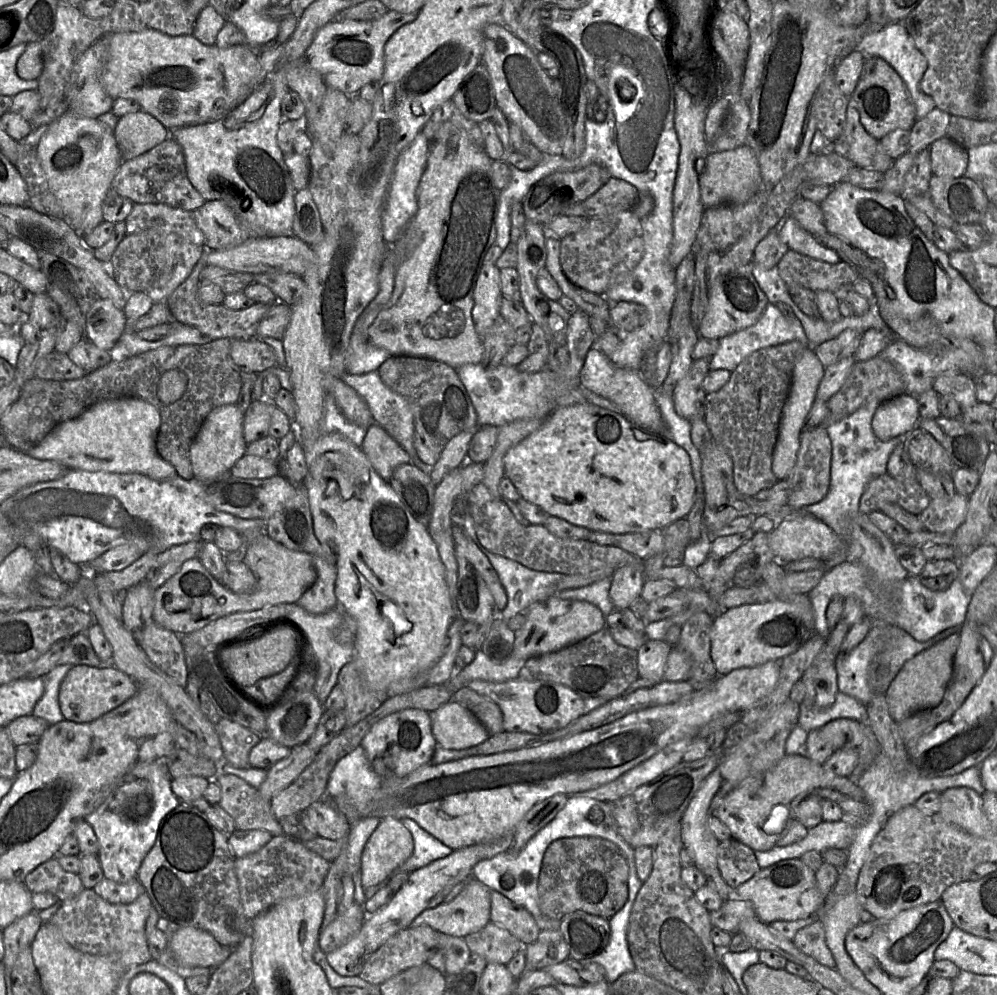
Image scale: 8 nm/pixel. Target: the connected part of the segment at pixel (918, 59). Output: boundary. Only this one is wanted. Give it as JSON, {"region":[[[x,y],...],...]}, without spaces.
{"region":[[[890,22],[881,30],[863,38],[862,41],[856,45],[856,50],[864,56],[864,59],[869,57],[883,58],[897,71],[905,82],[916,106],[917,120],[922,119],[936,108],[933,98],[920,89],[920,81],[927,69],[927,59],[923,53],[916,48],[912,37],[908,34],[902,23]]]}

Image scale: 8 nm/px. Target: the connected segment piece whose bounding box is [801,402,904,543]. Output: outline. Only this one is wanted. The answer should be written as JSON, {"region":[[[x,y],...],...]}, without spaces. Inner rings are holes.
{"region":[[[871,402],[849,416],[830,423],[826,432],[832,443],[831,483],[827,495],[818,503],[801,509],[824,521],[837,535],[848,543],[850,521],[859,512],[859,503],[868,483],[886,473],[892,452],[904,442],[903,436],[888,441],[878,439],[872,430],[872,418],[878,403]]]}

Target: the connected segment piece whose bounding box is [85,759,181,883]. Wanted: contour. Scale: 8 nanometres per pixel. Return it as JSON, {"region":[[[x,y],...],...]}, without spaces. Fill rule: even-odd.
{"region":[[[166,759],[137,763],[102,804],[86,816],[85,821],[91,825],[98,839],[98,858],[104,878],[117,883],[127,883],[136,878],[141,862],[155,843],[162,819],[181,802],[173,793],[171,782],[172,778],[168,774]]]}

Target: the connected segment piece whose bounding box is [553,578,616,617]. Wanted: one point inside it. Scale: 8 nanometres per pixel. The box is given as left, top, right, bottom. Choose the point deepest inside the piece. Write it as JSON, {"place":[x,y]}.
{"place":[597,593]}

